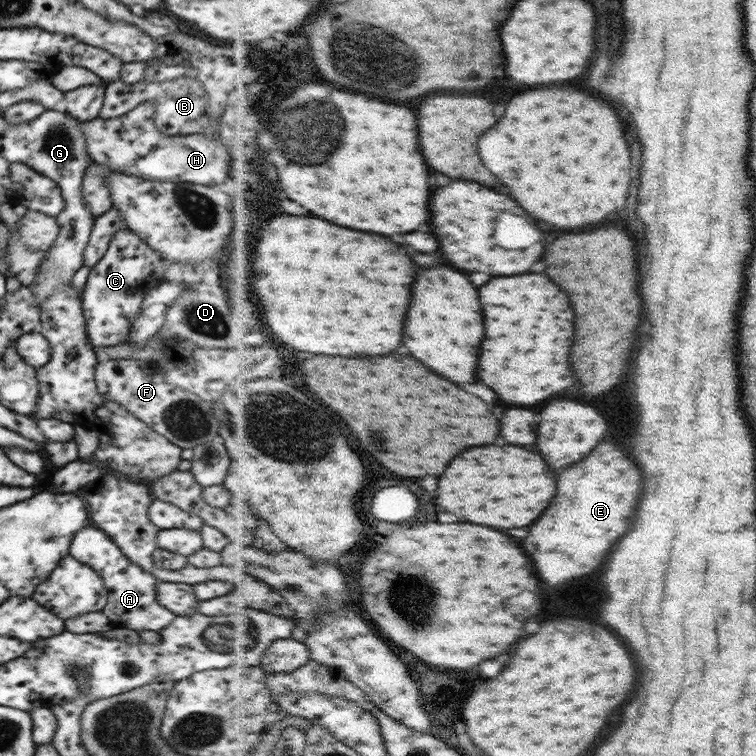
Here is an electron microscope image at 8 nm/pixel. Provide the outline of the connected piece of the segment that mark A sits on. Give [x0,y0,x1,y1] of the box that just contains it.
[69,524,174,632]

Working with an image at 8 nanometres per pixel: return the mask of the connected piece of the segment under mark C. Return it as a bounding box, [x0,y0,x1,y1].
[82,229,164,348]

